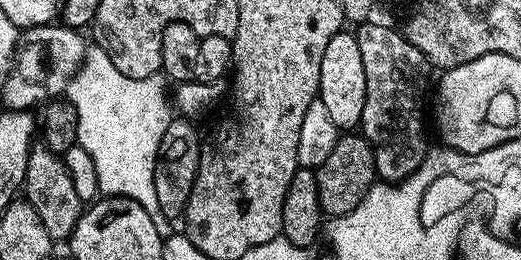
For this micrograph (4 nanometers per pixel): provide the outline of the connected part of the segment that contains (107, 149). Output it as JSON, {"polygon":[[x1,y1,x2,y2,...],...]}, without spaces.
{"polygon":[[91,45,87,48,87,56,83,58,79,72,72,77,65,92,66,98,77,109,78,146,93,157,99,191,107,197,120,195,137,201,137,205,141,205,141,209,153,217,157,233,164,237,170,236,172,224,157,205,153,177,161,137,165,137,165,129,173,118,169,87,167,91,166,85,159,75,144,79,125,77,125,73,118,71,113,61,109,61,105,48]]}

